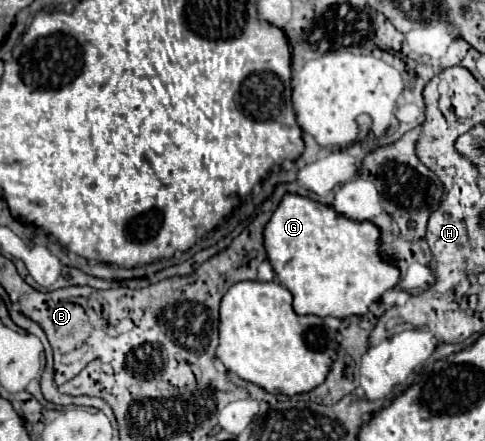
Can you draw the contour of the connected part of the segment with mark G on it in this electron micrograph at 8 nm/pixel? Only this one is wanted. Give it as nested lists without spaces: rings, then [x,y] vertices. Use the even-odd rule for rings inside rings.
[[[285,194],[263,234],[269,262],[279,282],[293,294],[293,308],[297,314],[313,314],[319,318],[363,316],[369,312],[369,306],[373,302],[377,302],[387,290],[395,288],[399,282],[399,268],[395,260],[385,260],[379,252],[381,232],[373,222],[351,222],[349,218],[337,214],[331,206],[315,202],[311,198],[299,194]]]

